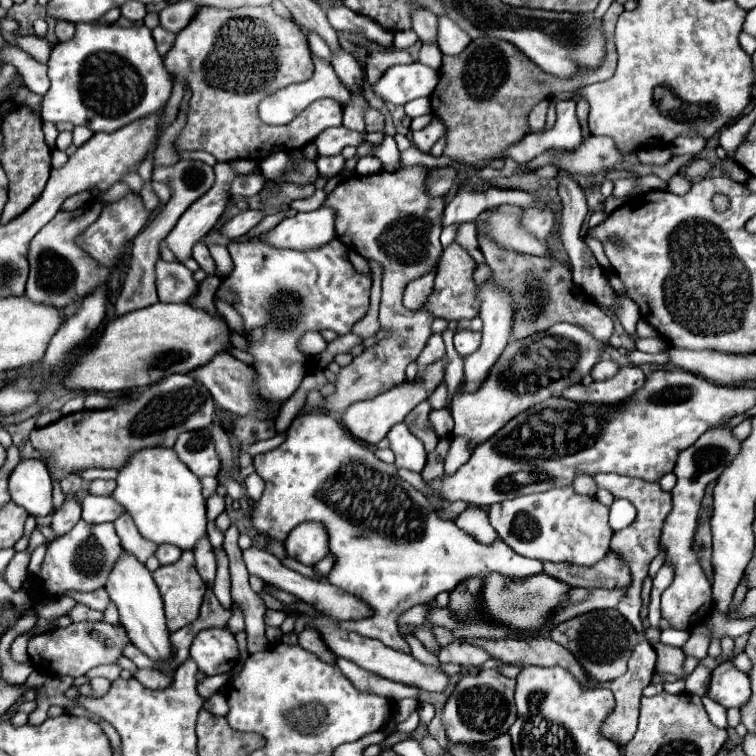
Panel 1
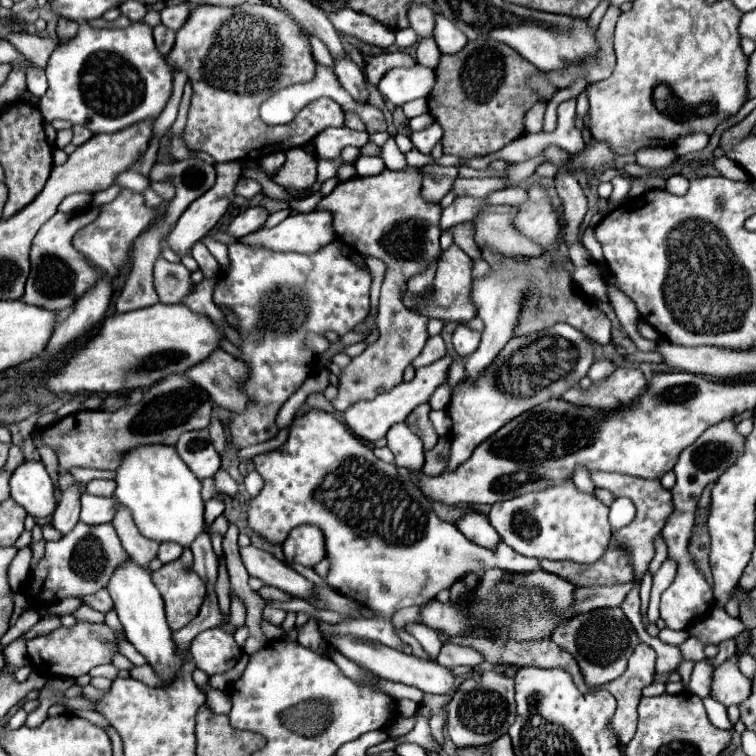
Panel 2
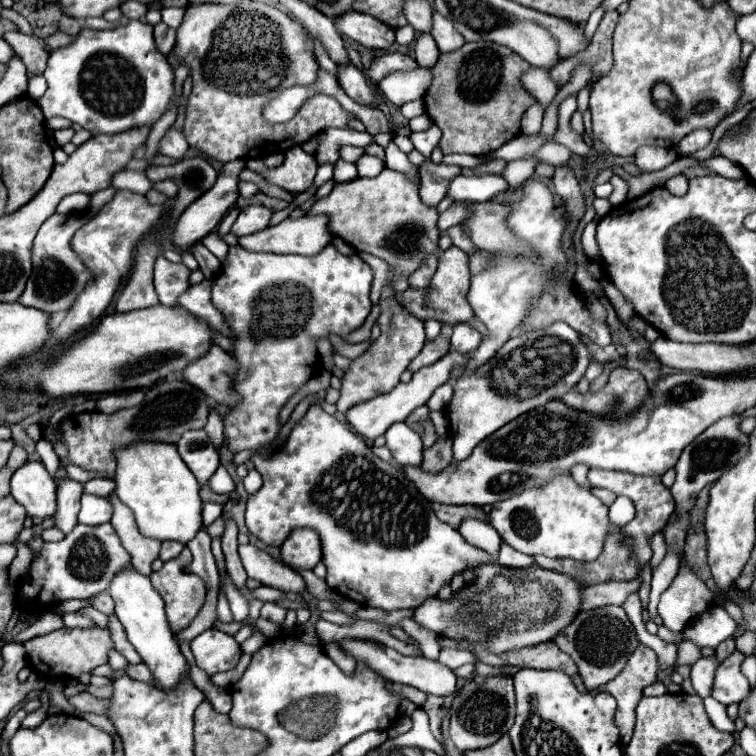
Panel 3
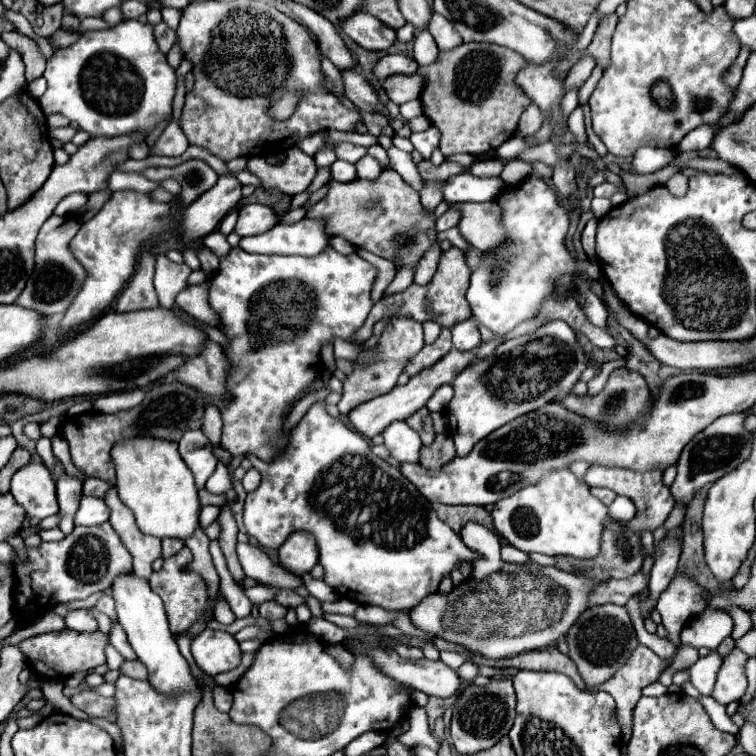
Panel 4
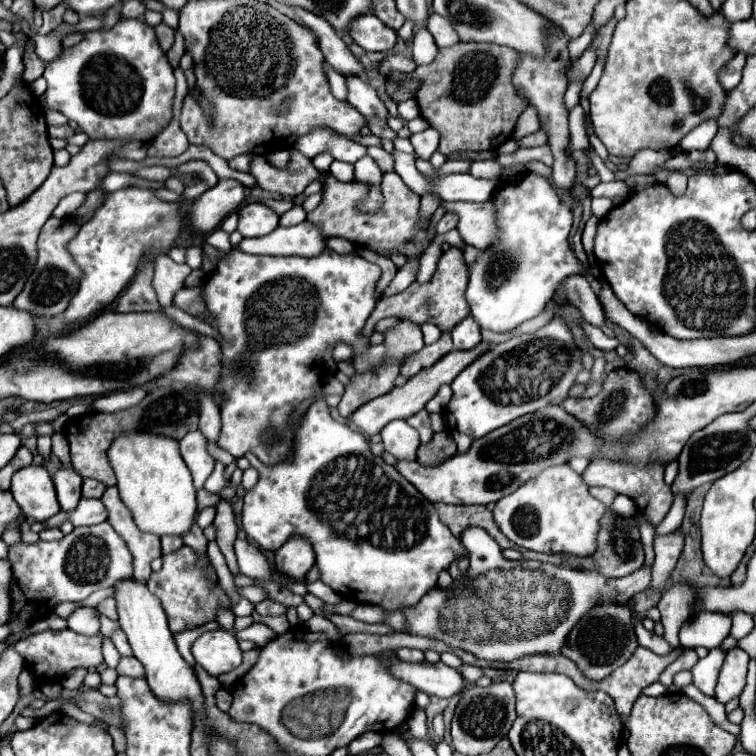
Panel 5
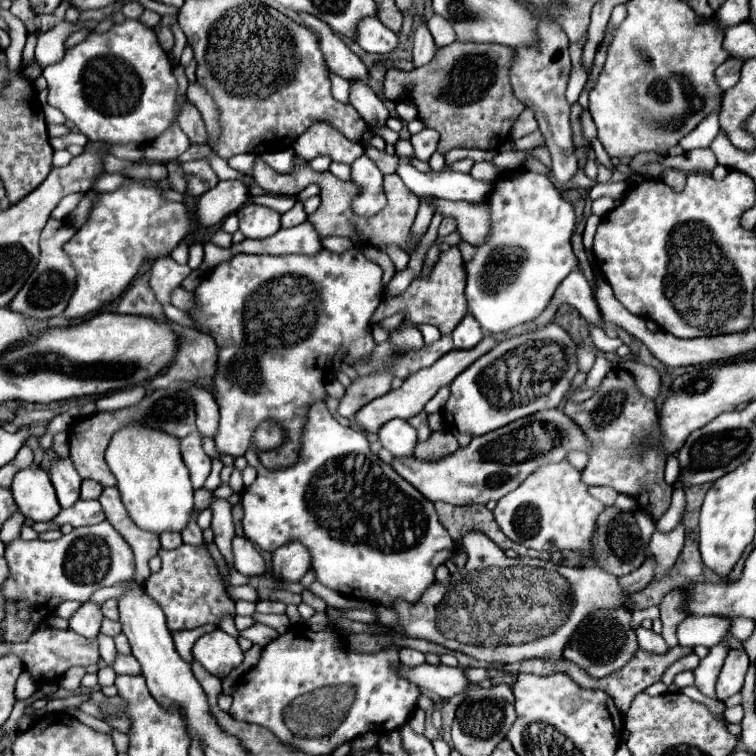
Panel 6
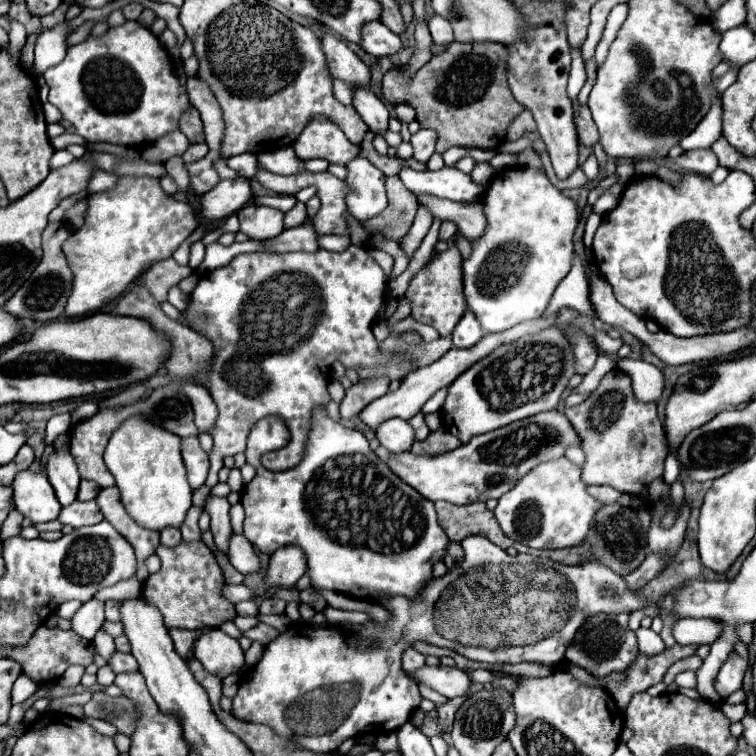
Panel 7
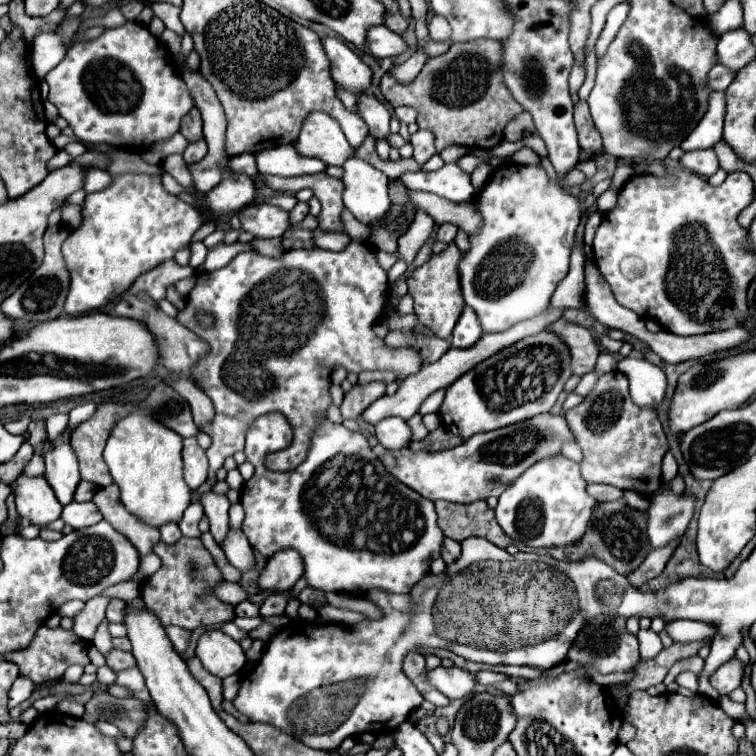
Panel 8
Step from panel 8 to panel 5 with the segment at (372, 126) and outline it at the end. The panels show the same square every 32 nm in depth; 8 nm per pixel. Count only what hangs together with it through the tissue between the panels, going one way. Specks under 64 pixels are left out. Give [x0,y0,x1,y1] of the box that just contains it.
[348,76,388,118]

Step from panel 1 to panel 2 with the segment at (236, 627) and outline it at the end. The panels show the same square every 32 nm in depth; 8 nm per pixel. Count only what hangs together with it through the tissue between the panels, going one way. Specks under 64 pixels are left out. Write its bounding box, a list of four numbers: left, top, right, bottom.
[230,590,246,628]

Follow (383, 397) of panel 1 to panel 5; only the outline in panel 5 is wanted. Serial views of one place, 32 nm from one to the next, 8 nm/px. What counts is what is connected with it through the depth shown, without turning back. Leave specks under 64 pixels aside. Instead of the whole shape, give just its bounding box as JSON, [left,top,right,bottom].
[352,342,490,436]

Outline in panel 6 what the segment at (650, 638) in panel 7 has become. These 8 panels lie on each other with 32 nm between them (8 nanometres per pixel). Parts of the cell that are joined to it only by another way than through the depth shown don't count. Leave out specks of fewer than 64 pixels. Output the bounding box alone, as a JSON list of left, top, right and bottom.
[636,628,668,654]

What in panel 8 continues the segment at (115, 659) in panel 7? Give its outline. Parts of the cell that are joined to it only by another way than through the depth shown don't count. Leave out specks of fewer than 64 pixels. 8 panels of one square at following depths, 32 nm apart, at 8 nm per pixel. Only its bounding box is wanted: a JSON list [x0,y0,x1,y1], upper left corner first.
[104,650,136,672]

